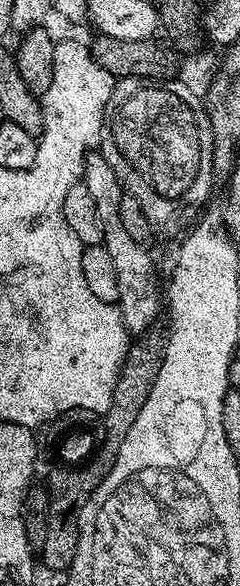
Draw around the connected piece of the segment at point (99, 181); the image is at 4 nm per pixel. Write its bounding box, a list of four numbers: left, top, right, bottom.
[81,152,158,335]

